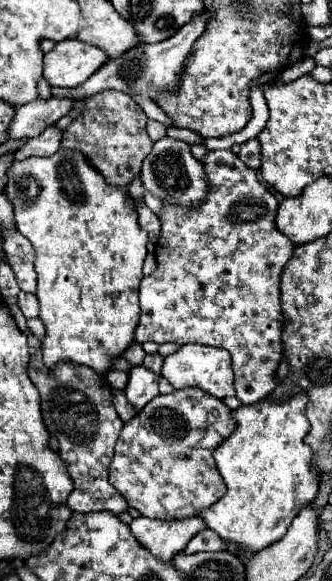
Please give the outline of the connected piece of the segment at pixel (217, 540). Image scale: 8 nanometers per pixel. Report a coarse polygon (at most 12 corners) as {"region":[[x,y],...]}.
{"region":[[215,531],[197,533],[185,553],[223,551],[227,543]]}

